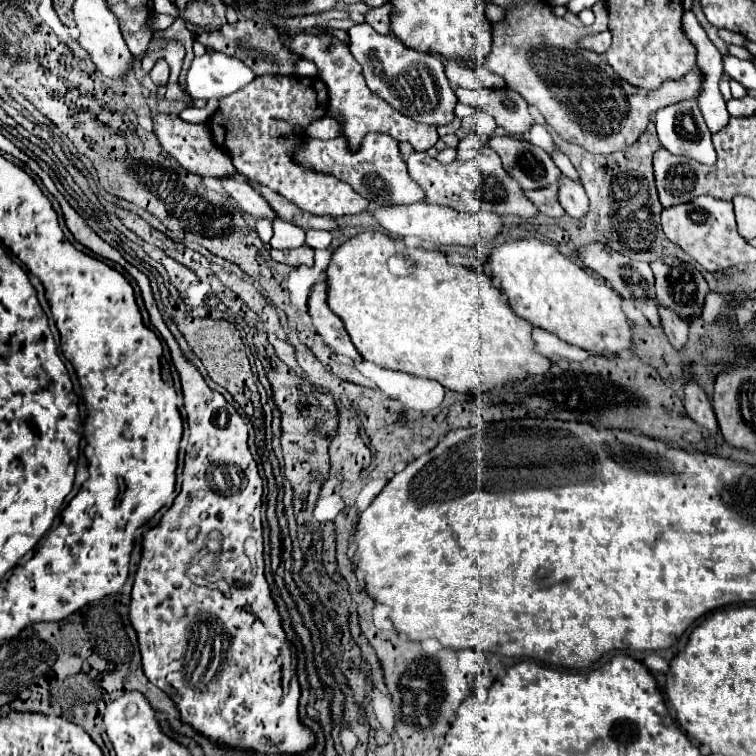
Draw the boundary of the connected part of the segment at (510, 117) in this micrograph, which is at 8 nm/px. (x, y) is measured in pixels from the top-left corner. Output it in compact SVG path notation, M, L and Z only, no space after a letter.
M456 89L458 101L492 115L508 135L524 135L534 125L528 103L512 89Z

